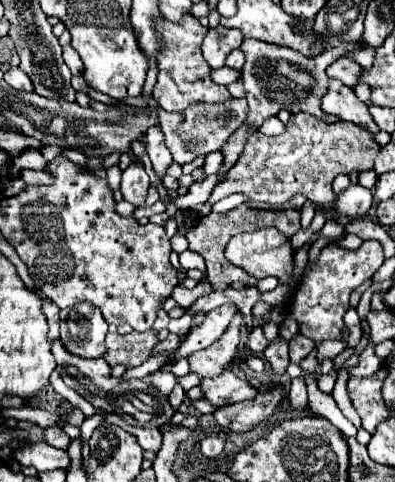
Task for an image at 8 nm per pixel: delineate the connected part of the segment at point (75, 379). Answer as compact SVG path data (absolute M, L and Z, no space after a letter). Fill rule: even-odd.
M55 340L51 346L51 352L55 356L57 362L57 370L63 376L65 384L73 390L77 390L83 398L93 400L95 396L83 386L83 380L89 380L91 384L95 384L99 390L103 390L105 394L109 392L133 392L133 390L141 390L147 388L145 382L141 380L129 380L123 382L121 378L113 378L111 376L111 366L99 358L99 360L85 360L85 358L77 358L73 354L69 354L61 340Z

